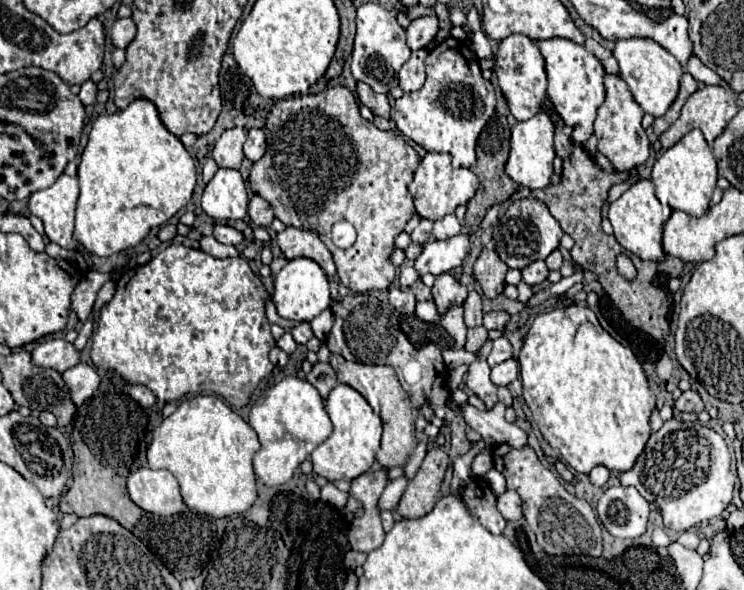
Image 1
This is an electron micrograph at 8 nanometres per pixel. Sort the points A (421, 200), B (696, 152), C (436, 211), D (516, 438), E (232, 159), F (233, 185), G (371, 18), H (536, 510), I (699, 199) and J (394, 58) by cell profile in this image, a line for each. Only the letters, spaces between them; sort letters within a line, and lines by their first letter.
A C
B I
D
E
F
G J
H

